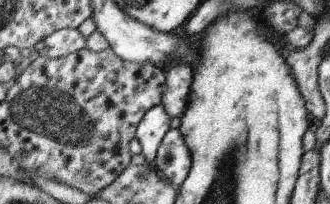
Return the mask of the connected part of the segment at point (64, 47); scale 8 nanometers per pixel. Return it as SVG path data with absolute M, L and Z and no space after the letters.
M60 28L33 45L32 51L48 58L58 58L85 48L85 38L77 29Z

